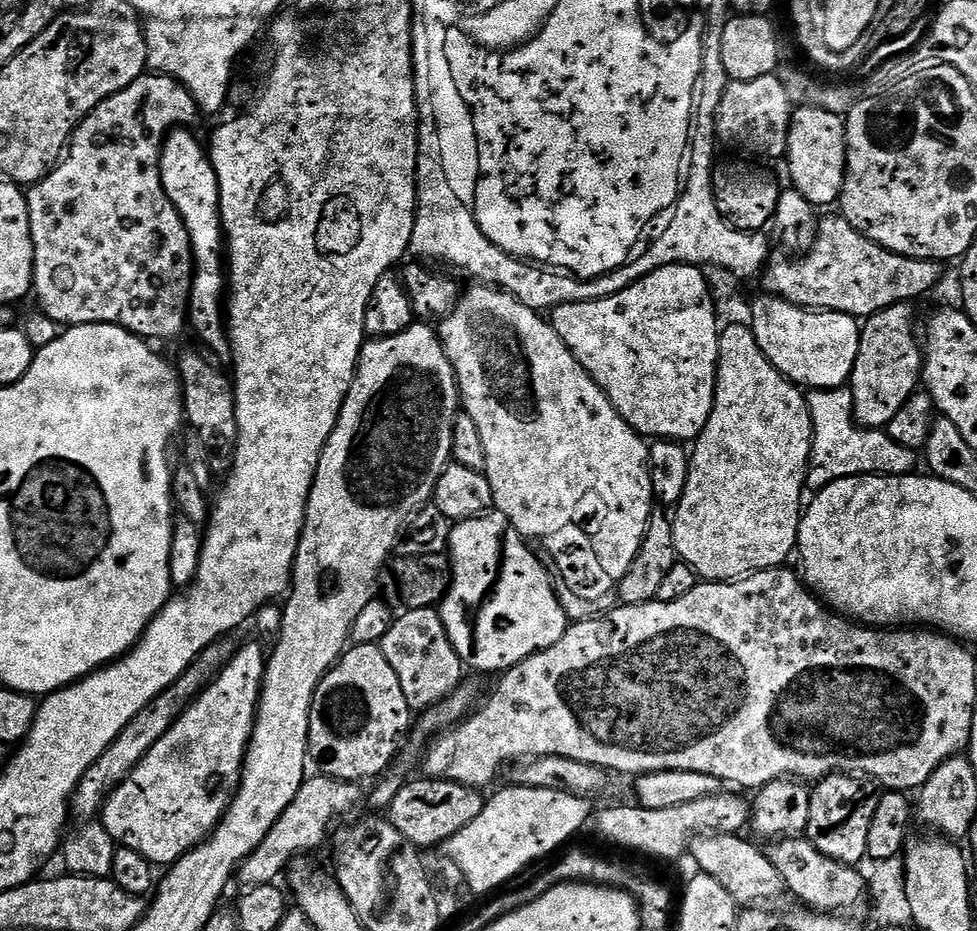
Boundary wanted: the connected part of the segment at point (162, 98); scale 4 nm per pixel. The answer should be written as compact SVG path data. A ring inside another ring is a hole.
M145 74L126 86L126 90L116 92L110 98L103 100L91 114L84 117L72 134L72 139L66 149L66 155L53 168L49 176L39 184L31 185L27 189L28 213L30 214L30 234L34 246L34 274L32 287L34 297L40 303L40 308L56 324L60 326L75 326L78 324L117 324L128 332L133 332L149 342L155 340L172 340L180 331L186 328L188 316L188 294L192 286L193 258L191 240L187 234L183 218L170 202L160 177L160 151L164 139L173 128L192 126L196 119L201 119L200 108L194 98L173 76L159 74Z

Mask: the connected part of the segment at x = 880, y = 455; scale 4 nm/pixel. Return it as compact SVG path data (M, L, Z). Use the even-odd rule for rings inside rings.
M851 387L814 388L807 393L806 399L808 402L808 413L812 419L812 449L808 459L808 479L806 481L806 488L809 493L815 494L828 484L832 484L842 478L850 478L851 476L870 476L873 474L906 476L917 471L917 449L908 448L905 444L898 443L894 438L888 436L887 431L879 428L861 428L856 423Z

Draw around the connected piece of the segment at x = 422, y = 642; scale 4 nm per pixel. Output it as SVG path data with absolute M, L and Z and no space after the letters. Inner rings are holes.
M435 607L410 608L401 613L401 616L399 613L393 619L390 630L386 630L379 646L382 654L386 654L386 662L390 662L394 674L398 674L402 694L406 694L406 702L413 713L423 714L433 705L443 703L459 687L466 676L466 665L454 650Z

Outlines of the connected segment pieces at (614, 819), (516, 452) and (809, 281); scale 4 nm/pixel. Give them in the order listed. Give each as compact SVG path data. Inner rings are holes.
M721 790L715 796L698 798L682 806L670 806L670 810L650 810L639 806L608 808L600 816L600 832L620 848L629 848L644 856L657 856L660 860L676 860L689 851L690 838L697 834L740 834L744 832L743 828L749 827L752 818L749 801L735 794L740 795L732 790Z
M483 282L473 283L469 292L465 291L456 303L456 308L444 320L439 321L438 335L440 345L444 347L446 358L450 358L450 366L454 366L456 381L460 387L460 402L463 411L470 418L474 418L474 426L478 426L478 435L482 437L482 447L486 450L486 466L484 475L490 482L492 491L492 503L495 511L502 513L521 536L531 533L554 532L557 528L563 528L568 520L576 520L584 508L584 496L592 500L592 492L600 496L600 504L608 504L608 512L604 512L604 524L592 524L592 536L596 536L596 548L600 548L600 556L608 560L608 568L612 572L621 572L626 575L642 542L646 538L648 523L654 511L654 497L652 495L652 483L648 473L648 449L645 437L633 430L628 423L620 417L616 407L609 402L605 392L588 376L588 371L574 358L574 354L562 342L562 338L552 329L551 323L544 320L537 309L531 308L519 295L507 290L501 290L496 286L489 286Z
M843 215L828 216L819 221L818 239L807 252L789 258L780 254L780 257L769 259L763 273L763 291L769 296L781 296L791 304L800 308L811 308L826 312L841 312L847 316L867 318L889 308L895 304L916 302L919 296L924 296L940 280L941 261L915 260L902 254L894 254L882 246L878 246L870 238L866 238L850 222L844 220Z

